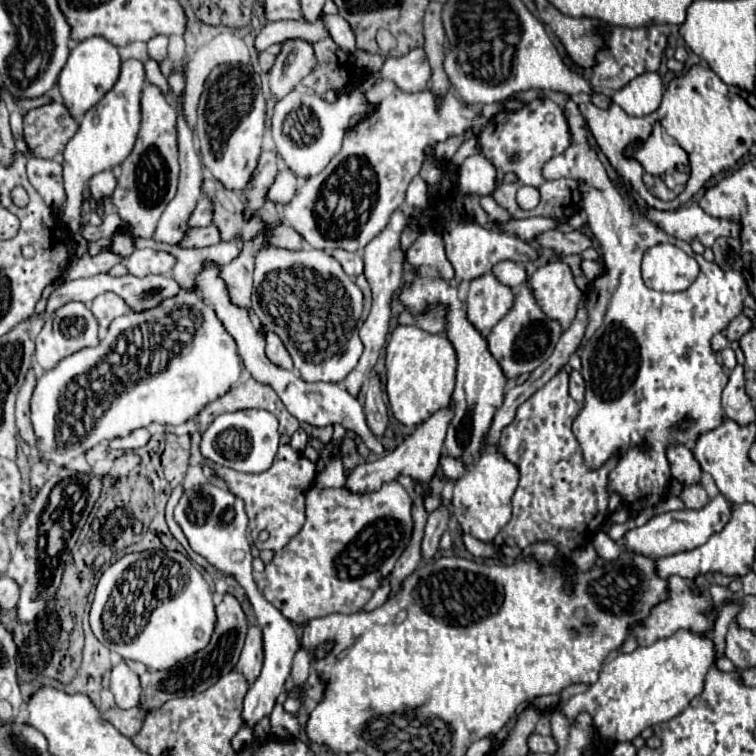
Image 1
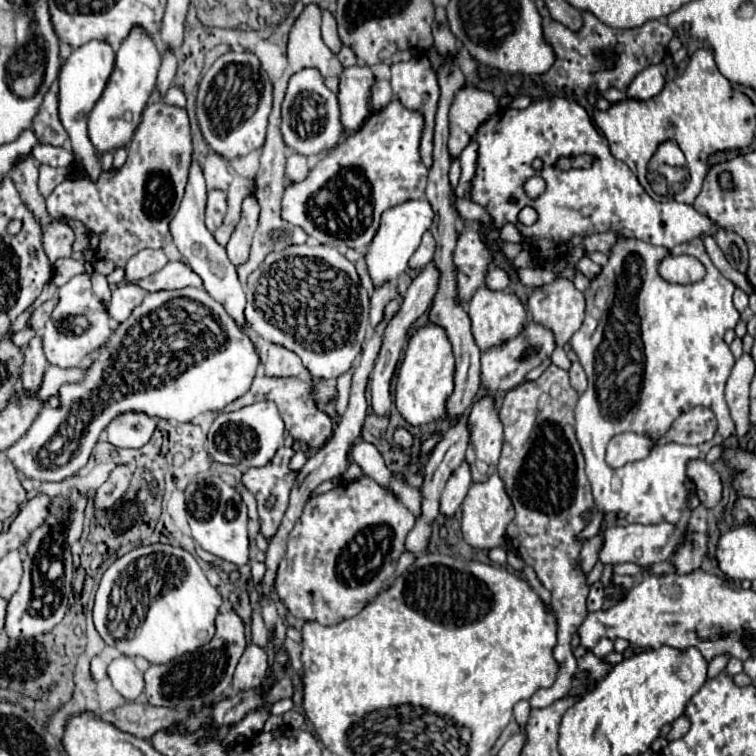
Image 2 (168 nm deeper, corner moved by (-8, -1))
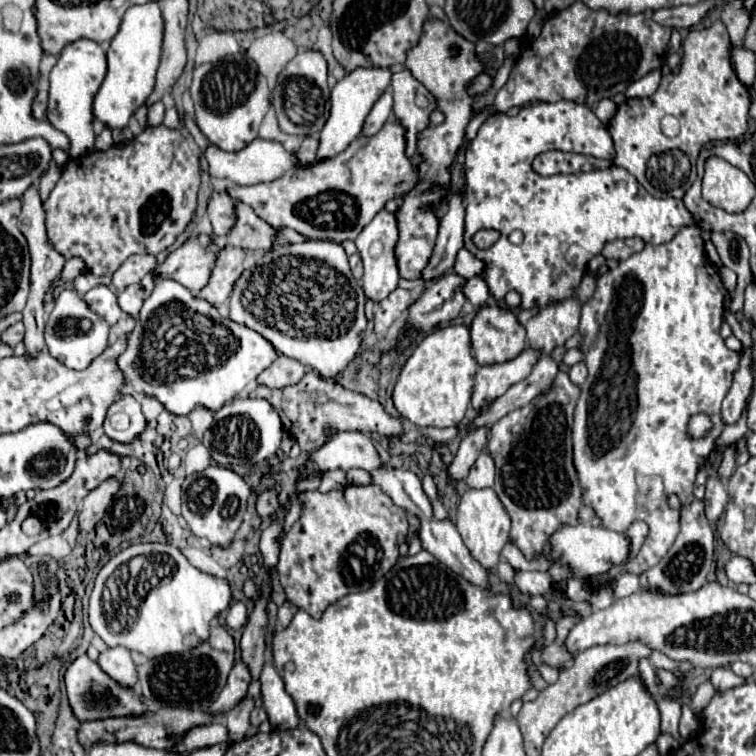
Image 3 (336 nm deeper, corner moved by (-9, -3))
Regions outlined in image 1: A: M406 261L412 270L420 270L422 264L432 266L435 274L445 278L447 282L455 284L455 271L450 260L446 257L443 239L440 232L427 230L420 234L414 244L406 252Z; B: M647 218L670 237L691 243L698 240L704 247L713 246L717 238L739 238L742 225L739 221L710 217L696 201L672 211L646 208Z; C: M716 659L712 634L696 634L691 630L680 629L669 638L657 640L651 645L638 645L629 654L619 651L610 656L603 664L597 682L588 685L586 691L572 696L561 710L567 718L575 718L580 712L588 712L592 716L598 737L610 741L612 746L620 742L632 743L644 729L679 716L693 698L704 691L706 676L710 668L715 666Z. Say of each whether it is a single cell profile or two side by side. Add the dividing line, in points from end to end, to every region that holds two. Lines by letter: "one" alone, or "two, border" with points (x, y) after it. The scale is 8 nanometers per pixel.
A: one
B: one
C: one

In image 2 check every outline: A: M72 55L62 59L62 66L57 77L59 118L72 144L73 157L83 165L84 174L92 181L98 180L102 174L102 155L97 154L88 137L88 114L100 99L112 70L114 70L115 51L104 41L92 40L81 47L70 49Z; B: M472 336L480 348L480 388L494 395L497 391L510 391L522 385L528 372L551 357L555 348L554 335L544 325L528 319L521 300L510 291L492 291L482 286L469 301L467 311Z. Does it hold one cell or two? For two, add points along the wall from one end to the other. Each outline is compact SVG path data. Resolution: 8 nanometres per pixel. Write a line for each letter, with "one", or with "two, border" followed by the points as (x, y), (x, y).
A: one
B: two, border (528, 319), (517, 335), (481, 352)

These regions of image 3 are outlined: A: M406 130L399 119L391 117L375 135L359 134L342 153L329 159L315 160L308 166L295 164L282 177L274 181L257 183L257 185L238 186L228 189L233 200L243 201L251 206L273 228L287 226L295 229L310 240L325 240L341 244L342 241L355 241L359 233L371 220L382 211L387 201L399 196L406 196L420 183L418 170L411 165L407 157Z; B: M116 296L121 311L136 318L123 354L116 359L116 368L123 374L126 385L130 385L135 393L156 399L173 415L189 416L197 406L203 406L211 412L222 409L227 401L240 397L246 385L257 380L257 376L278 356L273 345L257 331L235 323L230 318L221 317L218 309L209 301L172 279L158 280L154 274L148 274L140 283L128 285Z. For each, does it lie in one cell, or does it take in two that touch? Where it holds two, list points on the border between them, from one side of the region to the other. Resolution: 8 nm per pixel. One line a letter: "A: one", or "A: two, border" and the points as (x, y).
A: one
B: two, border (156, 278), (153, 281), (150, 295), (140, 306), (136, 317)

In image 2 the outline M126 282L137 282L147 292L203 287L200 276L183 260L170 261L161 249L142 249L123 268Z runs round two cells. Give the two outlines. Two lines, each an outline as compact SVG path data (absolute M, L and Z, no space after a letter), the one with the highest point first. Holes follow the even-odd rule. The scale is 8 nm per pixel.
M142 249L132 256L123 268L126 282L137 282L162 269L168 263L168 257L161 249Z
M168 260L162 269L137 281L137 284L147 292L177 290L184 287L203 287L200 276L194 273L183 260Z

